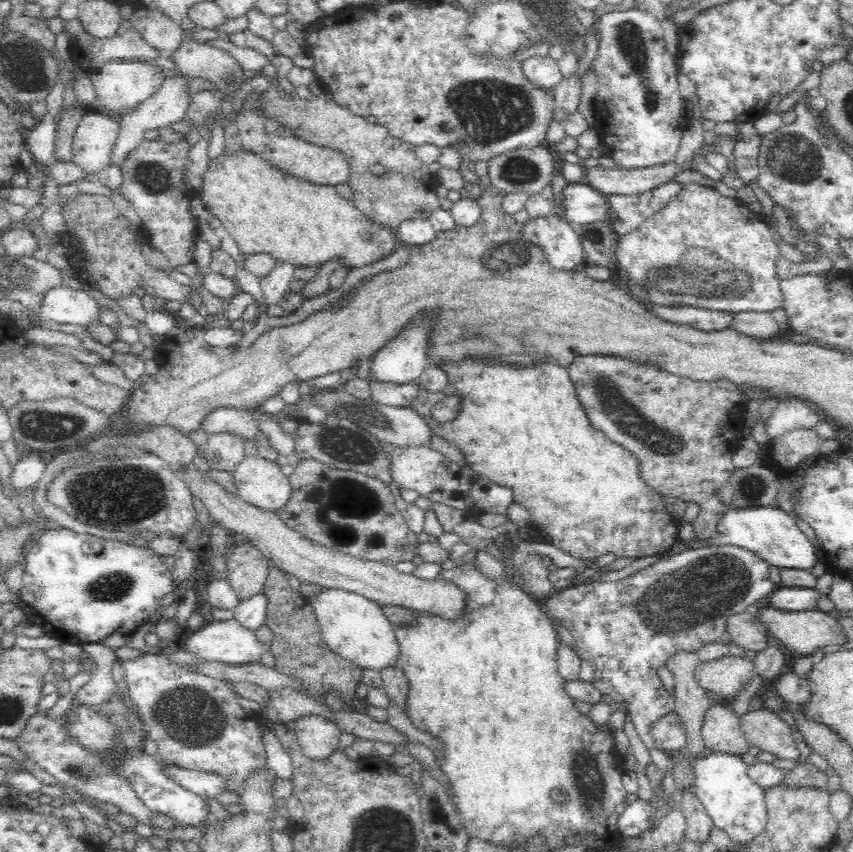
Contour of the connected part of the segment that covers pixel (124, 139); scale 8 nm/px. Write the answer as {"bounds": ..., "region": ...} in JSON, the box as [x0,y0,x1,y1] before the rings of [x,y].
{"bounds":[105,76,191,169],"region":[[[182,76],[177,80],[164,80],[158,92],[154,92],[150,98],[147,98],[142,104],[139,104],[136,110],[124,113],[118,119],[118,136],[116,137],[110,158],[105,166],[115,166],[120,169],[120,166],[128,160],[128,154],[144,142],[144,132],[146,130],[158,130],[158,128],[170,126],[173,122],[178,122],[178,120],[185,118],[187,108],[191,102],[190,96],[188,96],[188,93],[185,91],[186,89],[184,89],[188,79]]]}

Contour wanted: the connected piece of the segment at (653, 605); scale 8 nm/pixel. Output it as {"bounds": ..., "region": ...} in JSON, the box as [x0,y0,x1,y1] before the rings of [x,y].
{"bounds":[546,545,775,835],"region":[[[732,545],[704,546],[690,548],[678,554],[660,560],[658,563],[632,573],[628,577],[612,582],[584,580],[573,587],[566,587],[546,598],[546,610],[552,616],[552,622],[566,628],[573,636],[581,659],[594,665],[594,680],[591,682],[601,694],[608,694],[615,704],[624,704],[626,713],[634,724],[634,732],[648,749],[652,763],[667,774],[663,781],[663,792],[654,794],[650,804],[632,800],[622,817],[618,820],[622,835],[648,833],[649,819],[663,810],[662,804],[675,790],[675,781],[670,773],[675,762],[667,752],[654,747],[649,730],[651,724],[672,712],[675,707],[675,695],[664,685],[658,676],[658,668],[666,666],[674,656],[682,652],[698,652],[702,646],[720,641],[720,636],[727,631],[729,618],[744,612],[748,606],[758,606],[760,600],[768,598],[774,591],[775,584],[770,581],[768,568],[749,550]]]}

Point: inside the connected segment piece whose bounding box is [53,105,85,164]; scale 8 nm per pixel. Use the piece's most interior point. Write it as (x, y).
(69, 120)

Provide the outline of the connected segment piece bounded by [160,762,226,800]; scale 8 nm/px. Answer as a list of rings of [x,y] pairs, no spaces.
[[[160,762],[160,771],[172,783],[186,788],[189,792],[207,797],[209,800],[217,799],[224,792],[223,786],[226,781],[209,772],[180,768],[164,762]]]

